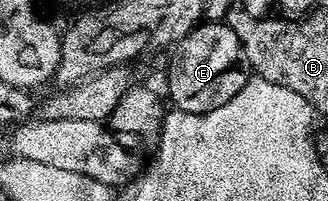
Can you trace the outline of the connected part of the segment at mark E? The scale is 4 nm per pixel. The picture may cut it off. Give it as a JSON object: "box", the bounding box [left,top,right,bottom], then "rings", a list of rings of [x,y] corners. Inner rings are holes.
{"box":[165,21,253,113],"rings":[[[207,21],[189,31],[174,46],[175,54],[171,62],[165,65],[167,74],[167,94],[170,104],[181,111],[190,113],[208,113],[221,103],[229,103],[241,87],[250,81],[253,74],[247,62],[241,39],[223,21]]]}

